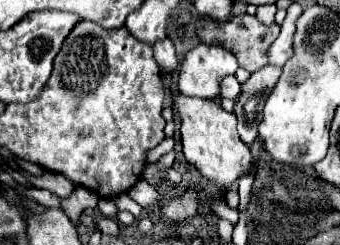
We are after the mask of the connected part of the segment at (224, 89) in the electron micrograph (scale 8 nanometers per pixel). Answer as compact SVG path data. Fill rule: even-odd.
M225 76L221 80L221 98L233 98L233 100L237 100L239 92L241 92L241 84L237 82L235 76Z

